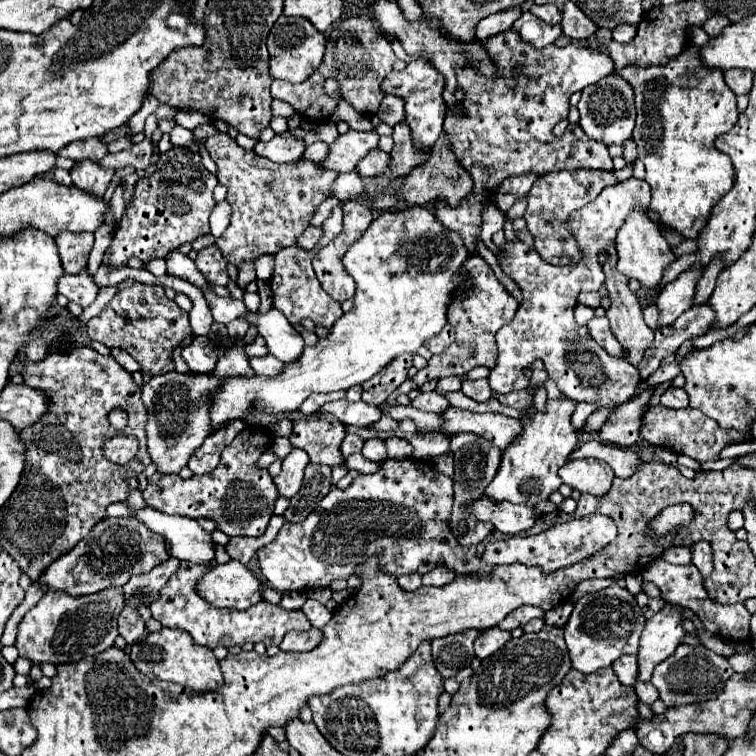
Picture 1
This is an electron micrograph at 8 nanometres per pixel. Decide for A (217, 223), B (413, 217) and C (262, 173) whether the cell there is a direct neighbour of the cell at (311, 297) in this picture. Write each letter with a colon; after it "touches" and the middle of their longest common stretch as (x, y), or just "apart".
A: apart
B: touches (334, 321)
C: touches (285, 248)

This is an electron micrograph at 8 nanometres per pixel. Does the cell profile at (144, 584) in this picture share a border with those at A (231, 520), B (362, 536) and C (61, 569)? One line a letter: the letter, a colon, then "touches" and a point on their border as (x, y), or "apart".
A: apart
B: apart
C: touches (145, 572)

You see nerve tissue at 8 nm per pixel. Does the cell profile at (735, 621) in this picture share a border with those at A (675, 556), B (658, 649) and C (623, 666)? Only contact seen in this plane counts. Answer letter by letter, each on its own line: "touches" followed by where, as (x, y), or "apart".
A: touches (674, 563)
B: touches (675, 603)
C: apart

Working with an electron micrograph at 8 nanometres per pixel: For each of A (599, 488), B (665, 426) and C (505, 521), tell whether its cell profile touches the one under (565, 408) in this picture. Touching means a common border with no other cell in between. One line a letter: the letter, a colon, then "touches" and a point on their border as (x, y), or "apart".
A: touches (558, 471)
B: apart
C: touches (507, 501)

